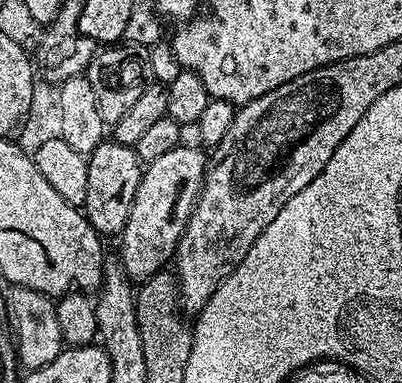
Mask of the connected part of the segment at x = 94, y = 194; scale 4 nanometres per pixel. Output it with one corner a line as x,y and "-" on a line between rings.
106,139
88,158
87,199
83,206
85,218
91,223
96,233
102,235
120,234
131,213
131,203
135,199
135,191
141,182
143,163
137,157
134,146
124,145
114,139

